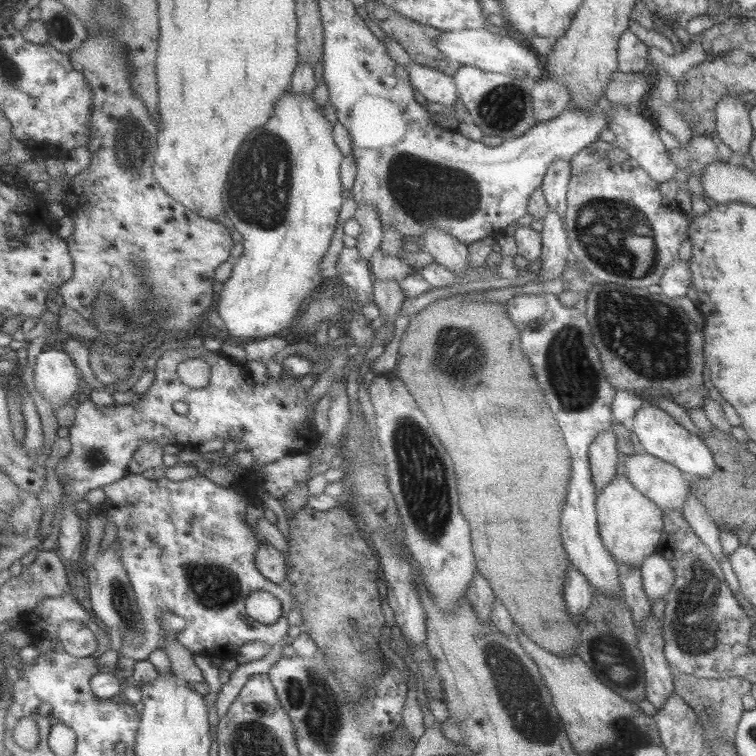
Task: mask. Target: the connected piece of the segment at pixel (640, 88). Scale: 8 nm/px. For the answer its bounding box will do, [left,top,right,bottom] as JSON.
[605,70,649,110]

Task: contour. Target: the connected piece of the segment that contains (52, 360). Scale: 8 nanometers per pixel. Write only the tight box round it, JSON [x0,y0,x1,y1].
[34,349,81,413]

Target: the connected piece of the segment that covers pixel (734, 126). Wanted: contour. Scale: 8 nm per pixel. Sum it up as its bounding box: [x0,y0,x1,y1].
[714,96,754,163]

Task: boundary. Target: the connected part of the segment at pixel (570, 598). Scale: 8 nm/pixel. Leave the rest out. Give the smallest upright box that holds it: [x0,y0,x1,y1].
[563,562,594,619]

